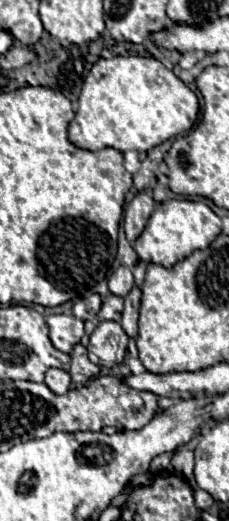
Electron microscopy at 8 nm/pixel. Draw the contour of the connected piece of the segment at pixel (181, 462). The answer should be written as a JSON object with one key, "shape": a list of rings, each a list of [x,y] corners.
{"shape":[[[180,448],[176,452],[176,456],[172,458],[172,468],[176,474],[182,474],[182,476],[192,476],[192,470],[194,470],[194,452],[188,450],[188,448]]]}

